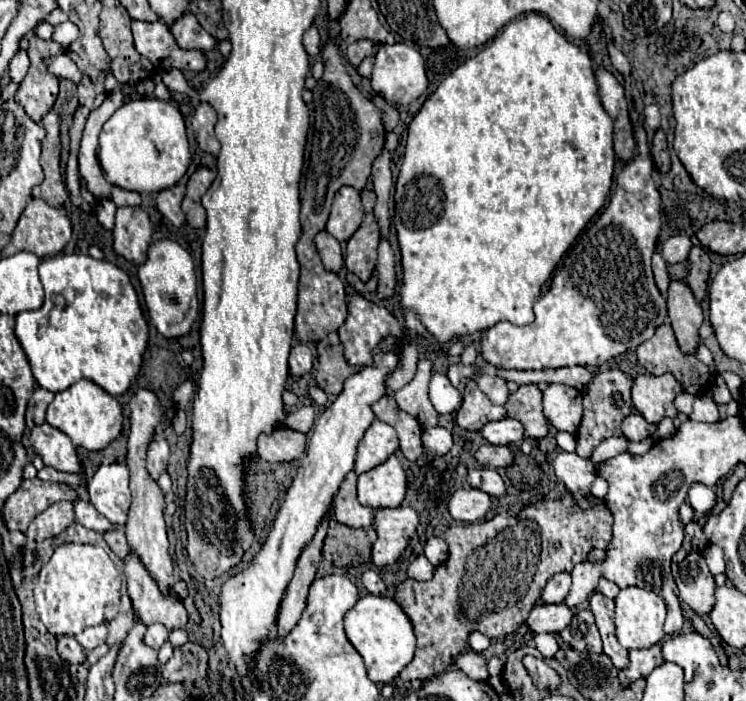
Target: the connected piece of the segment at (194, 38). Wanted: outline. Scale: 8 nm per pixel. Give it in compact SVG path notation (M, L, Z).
M187 12L183 14L173 26L171 26L171 34L175 38L175 42L181 48L187 50L201 50L201 52L209 52L215 48L215 38L211 38L211 34L207 34L201 24L197 22L197 18Z

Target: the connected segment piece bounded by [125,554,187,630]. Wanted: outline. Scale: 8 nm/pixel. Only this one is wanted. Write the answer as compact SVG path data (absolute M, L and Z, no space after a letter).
M133 554L125 558L125 576L127 576L127 594L131 598L133 610L145 626L161 622L167 630L185 628L187 610L183 608L181 600L177 602L175 598L167 598L157 588L155 580L149 576L139 558Z

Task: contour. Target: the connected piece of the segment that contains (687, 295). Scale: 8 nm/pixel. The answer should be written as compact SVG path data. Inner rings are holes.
M677 280L671 282L667 310L679 348L683 354L695 354L699 346L699 326L703 324L703 312L689 286Z

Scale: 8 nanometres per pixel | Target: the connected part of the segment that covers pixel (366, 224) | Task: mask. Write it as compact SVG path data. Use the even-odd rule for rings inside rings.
M361 190L361 200L365 208L365 216L357 232L349 238L345 248L345 266L349 272L357 274L363 282L371 278L371 272L377 262L377 246L379 246L379 226L373 216L375 206L375 192Z

